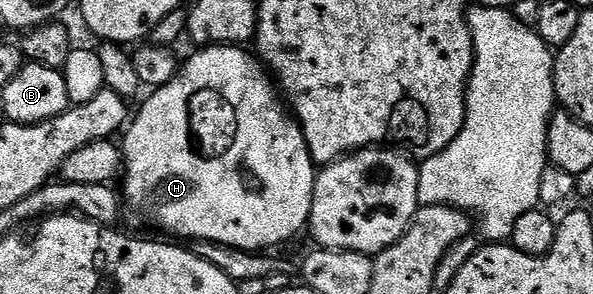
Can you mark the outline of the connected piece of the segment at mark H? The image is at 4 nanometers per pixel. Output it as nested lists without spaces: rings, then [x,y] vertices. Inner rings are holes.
[[[210,44],[196,49],[197,53],[189,61],[182,63],[177,69],[177,76],[171,78],[162,88],[152,89],[148,93],[145,105],[136,109],[131,123],[124,129],[123,143],[123,200],[133,208],[142,208],[145,212],[153,212],[153,220],[165,232],[173,236],[186,236],[189,242],[194,240],[210,240],[216,244],[226,244],[232,248],[241,248],[244,252],[260,253],[262,250],[273,250],[276,244],[285,244],[292,236],[306,231],[313,201],[313,183],[317,180],[317,172],[313,156],[305,141],[301,125],[291,118],[283,103],[282,97],[275,91],[274,81],[270,73],[263,67],[260,59],[252,51],[231,44]]]

